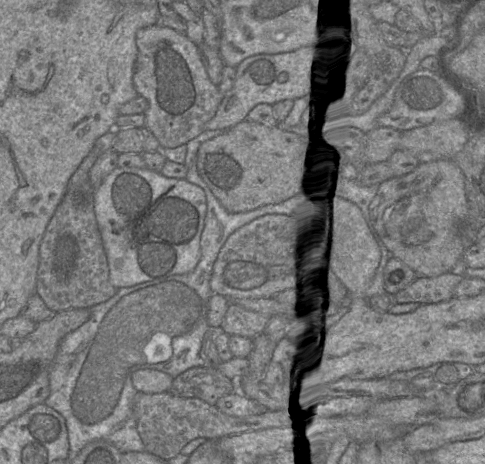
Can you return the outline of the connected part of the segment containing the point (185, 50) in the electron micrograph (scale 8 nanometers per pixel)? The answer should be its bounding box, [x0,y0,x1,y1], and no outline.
[133,23,223,148]

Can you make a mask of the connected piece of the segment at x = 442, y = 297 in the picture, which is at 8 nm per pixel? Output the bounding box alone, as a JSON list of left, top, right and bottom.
[393,271,465,304]

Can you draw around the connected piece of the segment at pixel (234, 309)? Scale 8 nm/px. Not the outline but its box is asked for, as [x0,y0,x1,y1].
[220,303,270,339]

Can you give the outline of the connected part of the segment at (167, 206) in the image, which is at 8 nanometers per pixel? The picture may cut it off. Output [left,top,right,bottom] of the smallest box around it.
[94,167,207,288]

